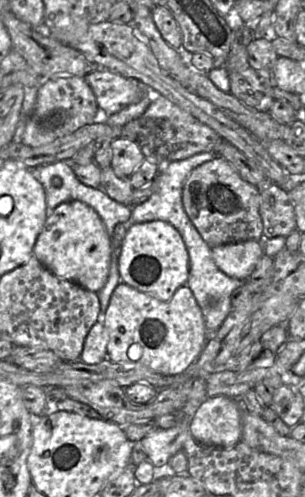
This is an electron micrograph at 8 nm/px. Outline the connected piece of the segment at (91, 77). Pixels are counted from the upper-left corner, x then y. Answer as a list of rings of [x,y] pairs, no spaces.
[[[98,68],[84,77],[99,108],[103,109],[107,116],[139,102],[145,95],[145,85],[139,80],[124,77],[111,70]]]

